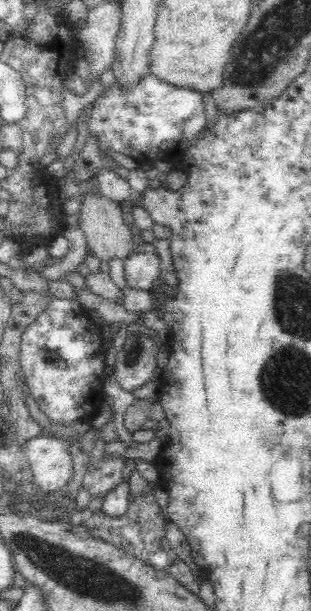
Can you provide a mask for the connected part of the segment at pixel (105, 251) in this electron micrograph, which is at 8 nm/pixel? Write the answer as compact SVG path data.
M94 193L82 194L80 201L80 227L88 241L88 247L94 253L94 256L100 261L110 261L111 259L126 260L130 257L136 248L132 238L135 230L131 223L125 222L122 215L120 204L108 197L94 195Z

